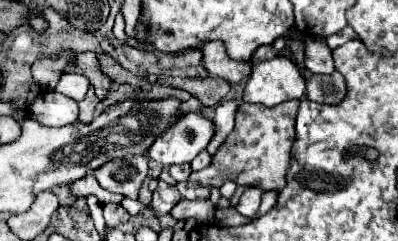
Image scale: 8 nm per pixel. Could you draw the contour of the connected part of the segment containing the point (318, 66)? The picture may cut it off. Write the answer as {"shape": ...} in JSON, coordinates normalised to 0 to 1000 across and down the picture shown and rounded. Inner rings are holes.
{"shape":[[[764,158],[769,207],[764,207],[764,274],[769,290],[789,307],[834,307],[839,299],[839,257],[834,257],[834,216],[824,207],[814,158]]]}

